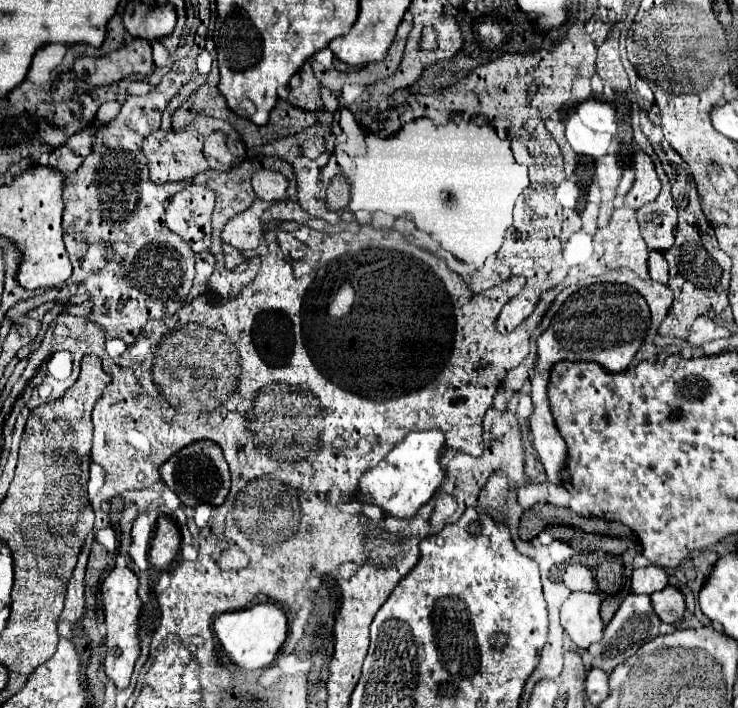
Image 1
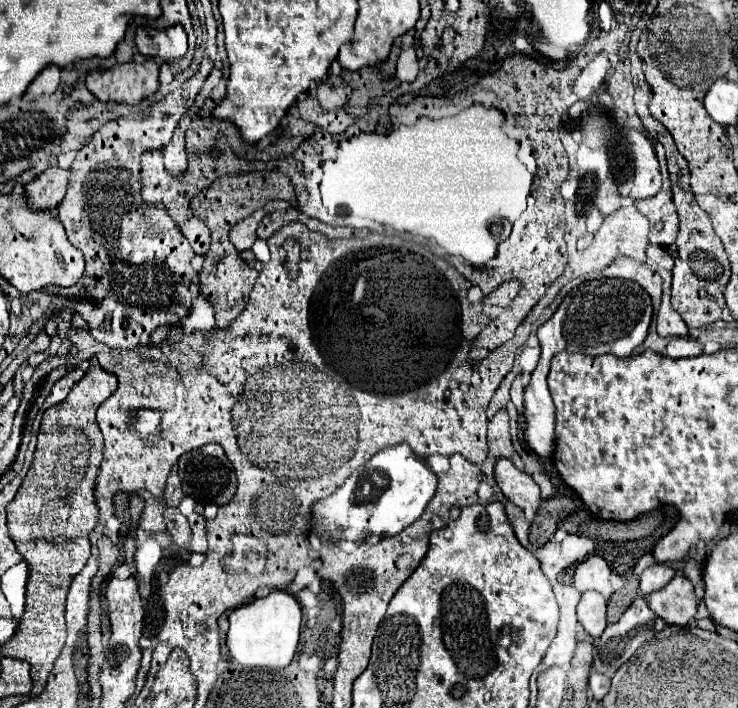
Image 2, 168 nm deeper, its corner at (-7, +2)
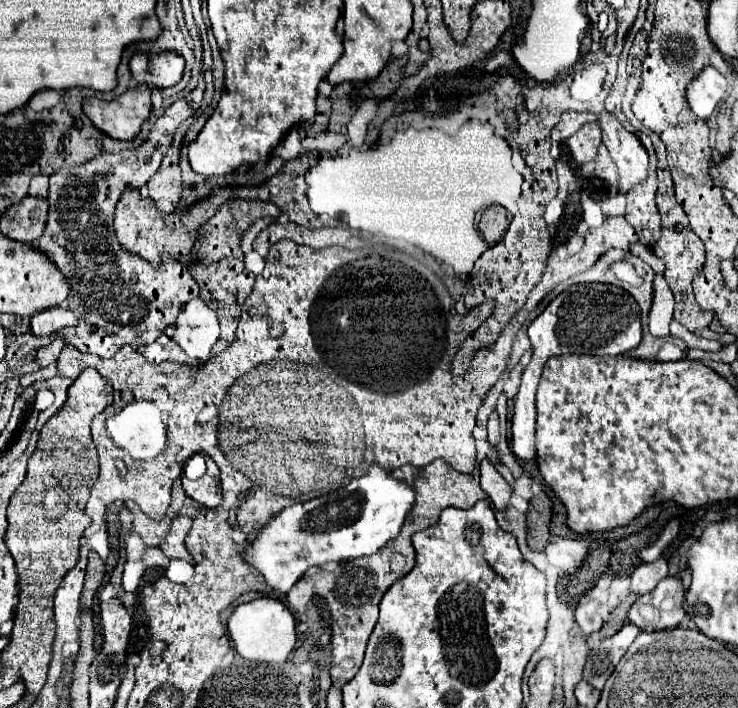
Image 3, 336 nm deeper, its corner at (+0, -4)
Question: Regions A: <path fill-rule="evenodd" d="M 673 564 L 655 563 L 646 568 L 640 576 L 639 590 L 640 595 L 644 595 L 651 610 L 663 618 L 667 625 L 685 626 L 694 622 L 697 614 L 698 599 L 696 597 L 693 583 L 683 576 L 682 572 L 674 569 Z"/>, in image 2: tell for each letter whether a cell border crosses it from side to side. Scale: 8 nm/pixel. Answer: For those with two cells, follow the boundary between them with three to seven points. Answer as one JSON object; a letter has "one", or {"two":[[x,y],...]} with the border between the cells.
{"A":{"two":[[678,571],[661,589],[644,595]]}}

